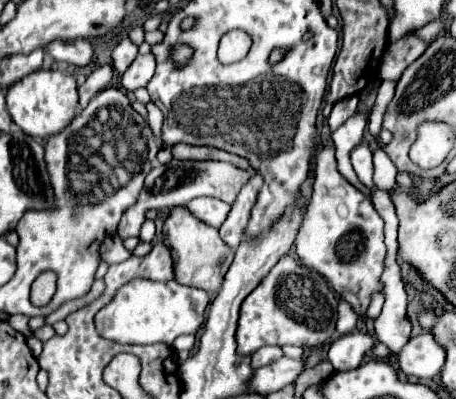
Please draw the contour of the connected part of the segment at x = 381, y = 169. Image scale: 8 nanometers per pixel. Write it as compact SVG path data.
M377 150L375 152L375 172L373 172L373 182L377 190L391 190L395 184L395 176L397 176L397 170L393 162L389 160L389 156L383 150Z

